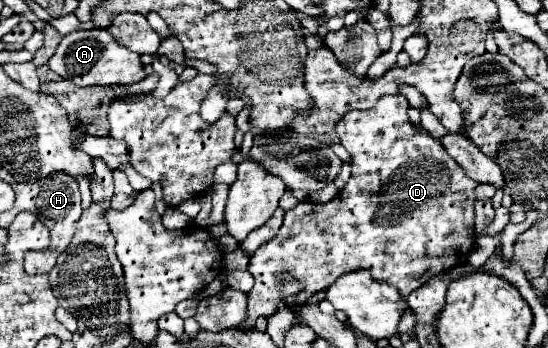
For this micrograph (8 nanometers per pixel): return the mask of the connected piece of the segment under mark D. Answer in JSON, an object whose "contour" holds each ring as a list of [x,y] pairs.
{"contour":[[[383,96],[371,110],[353,110],[337,124],[339,142],[353,158],[351,178],[331,202],[299,202],[293,210],[287,210],[277,236],[251,256],[247,272],[255,278],[255,286],[247,294],[247,316],[239,324],[241,330],[251,330],[259,316],[273,314],[275,302],[283,300],[281,280],[285,274],[291,274],[301,286],[305,286],[305,292],[299,294],[297,302],[303,302],[325,286],[329,288],[339,276],[353,270],[369,270],[375,280],[397,286],[401,296],[407,298],[427,282],[421,278],[433,278],[467,262],[475,244],[473,204],[477,184],[465,176],[461,166],[447,154],[439,140],[433,140],[409,122],[407,110],[409,104],[405,96]]]}

